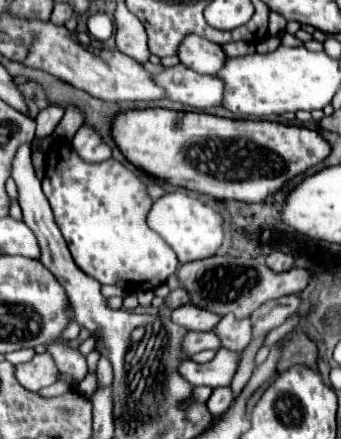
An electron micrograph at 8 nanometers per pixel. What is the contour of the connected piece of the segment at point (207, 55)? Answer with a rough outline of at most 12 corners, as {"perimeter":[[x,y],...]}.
{"perimeter":[[187,34],[177,56],[197,74],[217,74],[225,52],[197,34]]}

